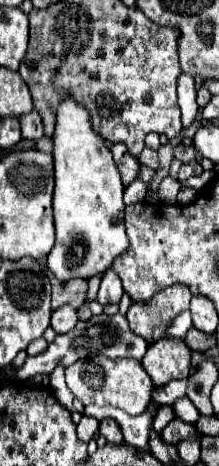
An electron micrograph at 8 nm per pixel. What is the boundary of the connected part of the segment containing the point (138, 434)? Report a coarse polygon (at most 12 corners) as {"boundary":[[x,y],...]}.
{"boundary":[[86,407],[84,415],[118,421],[124,443],[146,449],[150,417],[114,407]]}

